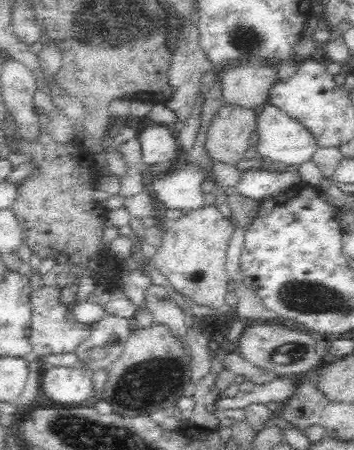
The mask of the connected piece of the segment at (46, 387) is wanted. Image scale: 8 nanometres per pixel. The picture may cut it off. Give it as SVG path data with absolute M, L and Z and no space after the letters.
M65 366L44 367L41 370L41 391L57 403L87 403L93 395L93 382L90 372Z

